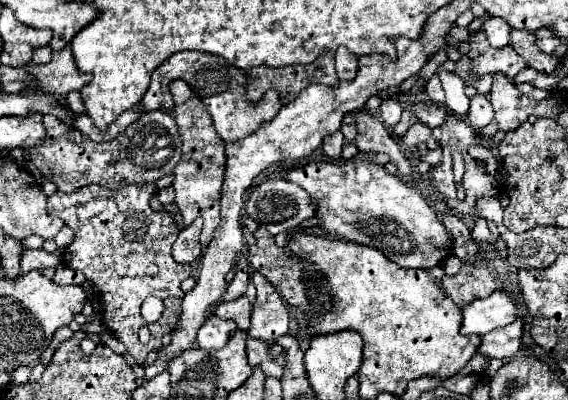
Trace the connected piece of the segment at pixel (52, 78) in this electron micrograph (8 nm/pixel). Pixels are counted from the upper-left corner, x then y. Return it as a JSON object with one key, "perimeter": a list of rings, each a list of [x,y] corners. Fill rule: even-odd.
{"perimeter":[[[70,47],[54,51],[52,61],[46,65],[28,63],[24,69],[42,85],[44,93],[52,95],[68,95],[70,91],[82,91],[82,87],[88,85],[92,79],[92,75],[78,71]]]}

